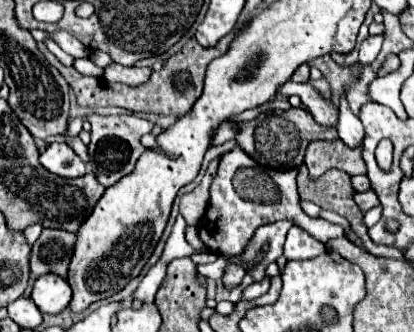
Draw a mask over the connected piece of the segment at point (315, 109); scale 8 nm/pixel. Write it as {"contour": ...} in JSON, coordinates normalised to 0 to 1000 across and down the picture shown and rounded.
{"contour":[[[691,247],[671,265],[671,283],[676,289],[705,289],[705,283],[720,283],[729,295],[729,313],[749,331],[749,343],[758,349],[758,361],[768,373],[783,373],[783,380],[812,380],[812,355],[816,355],[816,337],[807,331],[802,313],[792,313],[792,301],[783,301],[754,259],[744,253],[710,253],[710,247]]]}

